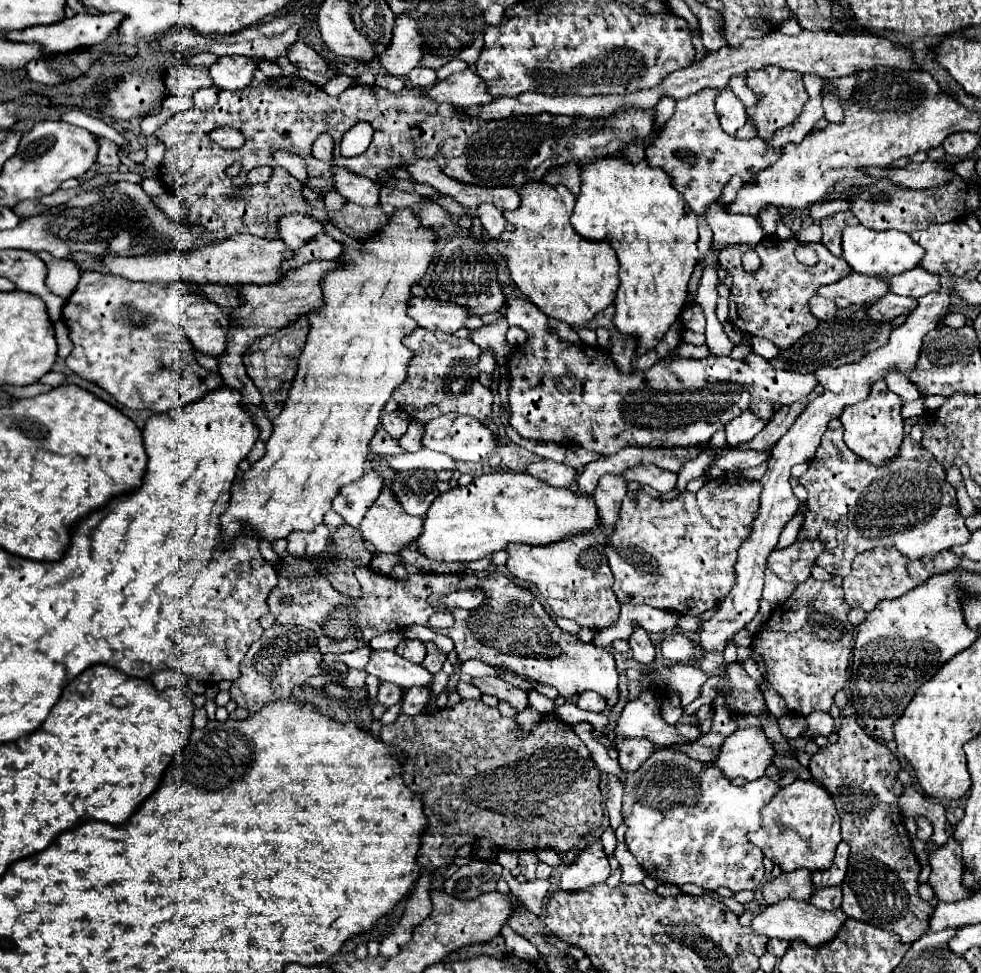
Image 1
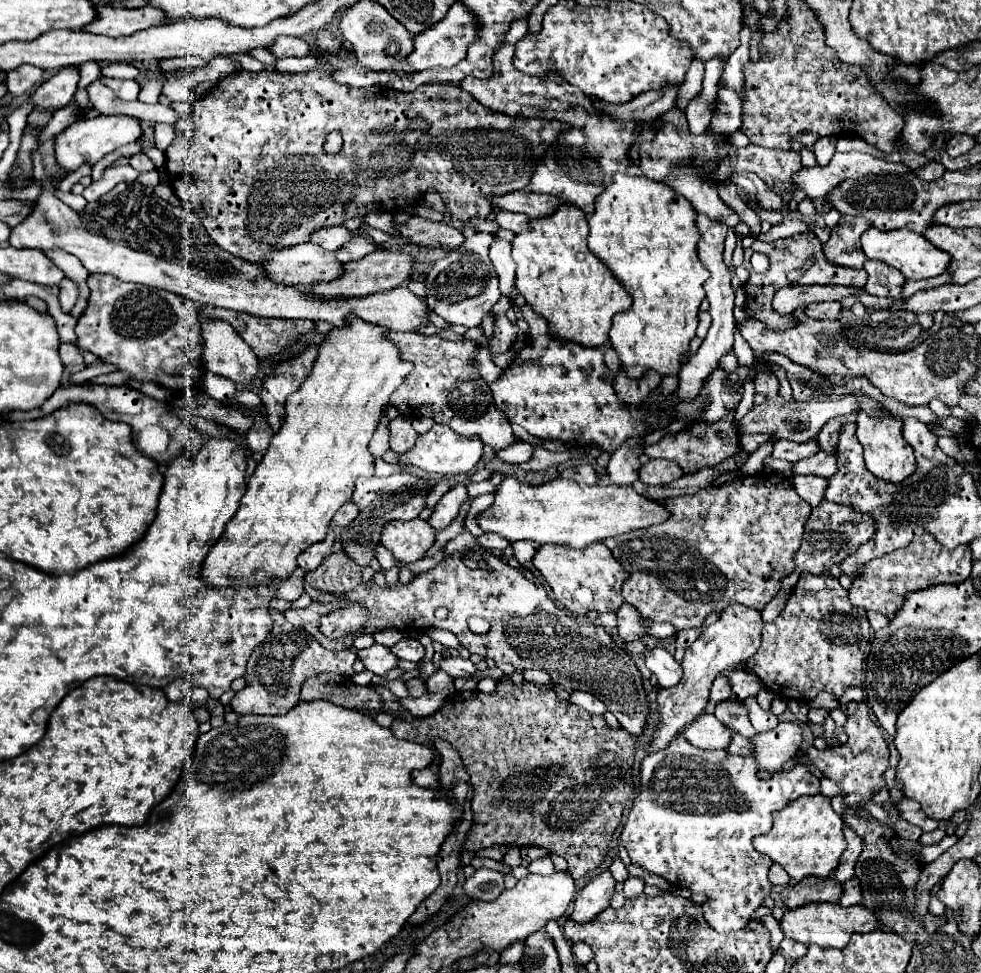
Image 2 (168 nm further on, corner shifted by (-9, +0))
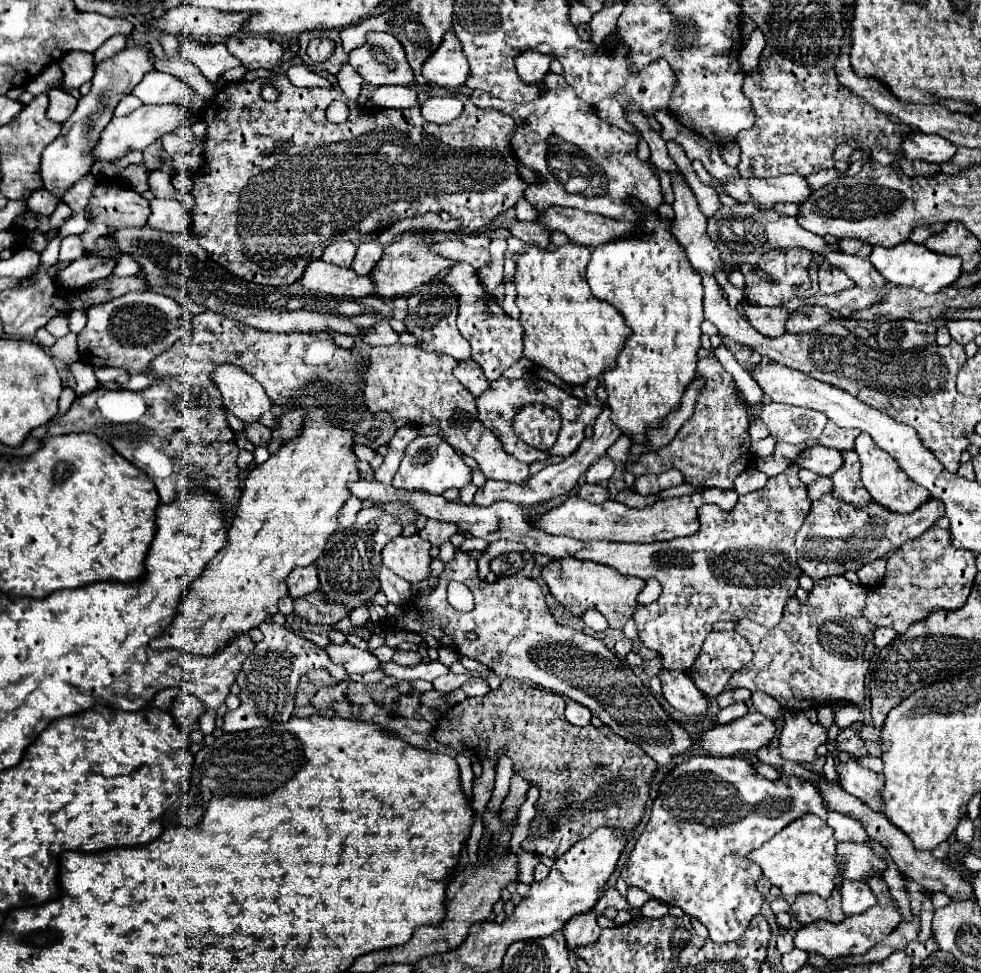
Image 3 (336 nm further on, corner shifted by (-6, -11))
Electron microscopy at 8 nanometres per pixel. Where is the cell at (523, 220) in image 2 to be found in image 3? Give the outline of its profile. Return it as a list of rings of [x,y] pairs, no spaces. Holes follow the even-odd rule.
[[[516,221],[516,223],[512,223],[508,227],[508,231],[514,237],[518,237],[524,243],[534,245],[538,249],[546,249],[548,243],[550,243],[550,231],[544,229],[544,227],[540,227],[536,221]]]

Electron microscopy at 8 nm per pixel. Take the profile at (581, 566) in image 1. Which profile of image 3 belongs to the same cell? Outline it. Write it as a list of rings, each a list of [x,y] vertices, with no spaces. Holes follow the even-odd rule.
[[[554,559],[542,567],[542,579],[546,581],[552,597],[574,617],[584,617],[588,609],[600,611],[612,629],[622,629],[632,617],[636,607],[636,597],[644,587],[644,581],[638,577],[622,575],[602,563],[582,561],[582,559]]]

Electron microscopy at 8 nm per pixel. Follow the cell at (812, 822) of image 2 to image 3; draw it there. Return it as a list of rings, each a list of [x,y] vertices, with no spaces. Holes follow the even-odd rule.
[[[804,815],[792,825],[786,825],[768,843],[752,851],[748,859],[758,863],[764,877],[768,877],[772,885],[780,887],[786,897],[794,897],[800,893],[816,893],[822,899],[828,899],[834,889],[834,877],[838,875],[834,831],[830,831],[828,823],[816,815]]]

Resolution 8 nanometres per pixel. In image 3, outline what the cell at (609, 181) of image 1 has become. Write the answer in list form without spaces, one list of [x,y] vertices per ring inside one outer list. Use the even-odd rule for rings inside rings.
[[[626,199],[626,205],[636,209],[640,213],[638,217],[638,233],[626,235],[626,239],[614,239],[614,243],[602,243],[602,247],[596,247],[592,251],[590,263],[586,267],[586,279],[592,289],[592,295],[608,301],[614,305],[626,319],[626,323],[632,329],[632,335],[626,339],[624,349],[616,357],[616,365],[608,369],[602,379],[608,391],[608,407],[612,409],[612,421],[618,423],[618,427],[632,437],[632,441],[642,443],[646,427],[658,427],[662,419],[680,405],[682,393],[692,381],[696,373],[698,363],[698,349],[700,349],[700,323],[704,321],[702,311],[702,281],[700,273],[690,267],[690,261],[686,259],[686,249],[678,239],[674,239],[674,233],[670,231],[672,223],[666,223],[660,219],[658,213],[646,211],[642,207],[642,201],[638,199]]]

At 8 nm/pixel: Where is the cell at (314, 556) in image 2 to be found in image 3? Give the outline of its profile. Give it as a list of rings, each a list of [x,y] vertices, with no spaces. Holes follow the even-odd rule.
[[[308,565],[308,567],[296,567],[288,579],[288,593],[292,599],[296,597],[302,597],[302,595],[308,595],[312,591],[318,589],[318,569],[314,565]]]

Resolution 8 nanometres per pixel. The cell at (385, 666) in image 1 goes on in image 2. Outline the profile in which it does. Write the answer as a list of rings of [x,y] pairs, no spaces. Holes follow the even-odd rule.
[[[373,644],[369,648],[359,650],[357,658],[365,664],[367,670],[371,670],[379,676],[389,672],[391,668],[397,668],[397,656],[393,656],[393,652],[389,652],[389,648],[381,646],[381,644]]]

